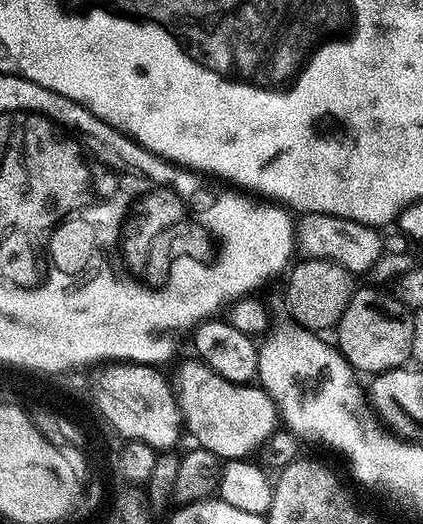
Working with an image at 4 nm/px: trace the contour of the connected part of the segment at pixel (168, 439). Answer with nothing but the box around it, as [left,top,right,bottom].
[103,364,185,450]

